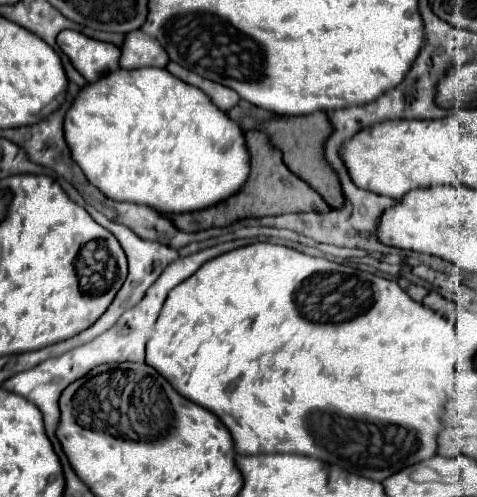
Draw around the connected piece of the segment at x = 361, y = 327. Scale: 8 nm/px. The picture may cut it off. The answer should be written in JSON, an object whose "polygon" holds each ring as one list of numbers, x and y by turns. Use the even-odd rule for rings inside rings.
{"polygon":[[253,243,207,261,197,273,193,273,169,293,161,315,149,333,147,363,153,365,153,369,157,369,173,385,173,389,177,389,177,393,213,411,233,435,235,451,239,455,259,455,271,451,301,453,327,461,331,465,345,465,343,469,369,477,373,481,385,481,385,477,401,469,425,461,425,455,435,455,435,427,441,427,441,409,445,409,445,401,449,401,447,385,455,373,455,329,449,319,433,313,431,309,425,309,423,303,413,301,395,281,347,265,339,265,323,257,311,257,283,245],[357,423,363,423,365,429,359,429]]}

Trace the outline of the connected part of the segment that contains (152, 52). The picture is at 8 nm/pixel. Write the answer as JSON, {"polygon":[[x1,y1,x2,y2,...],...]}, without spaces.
{"polygon":[[143,31,127,33,121,47,121,67,123,69,141,69,141,67,165,67,169,65,169,55,153,37]]}

